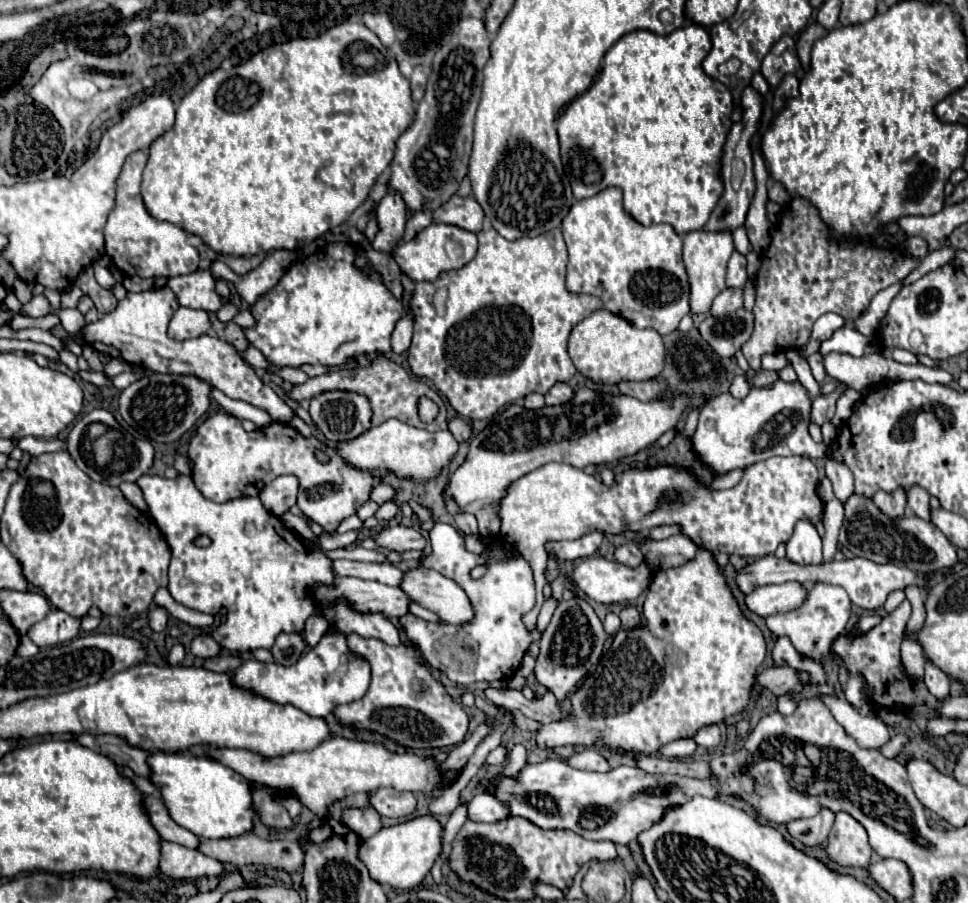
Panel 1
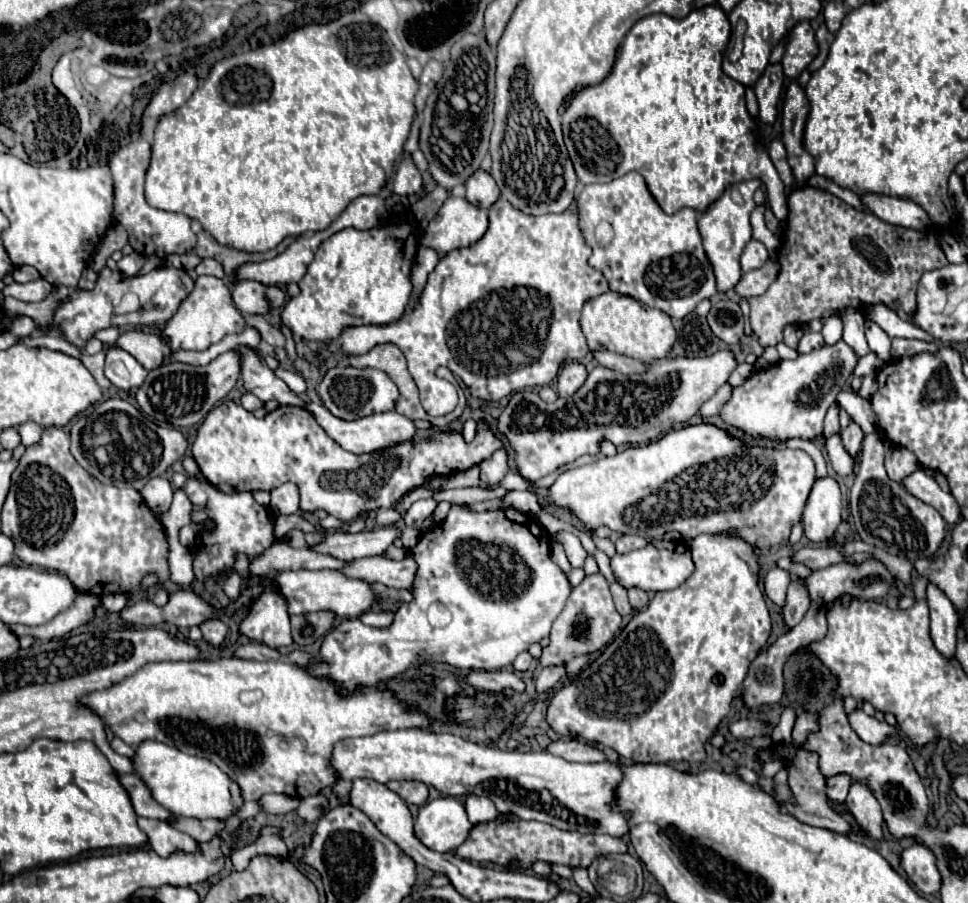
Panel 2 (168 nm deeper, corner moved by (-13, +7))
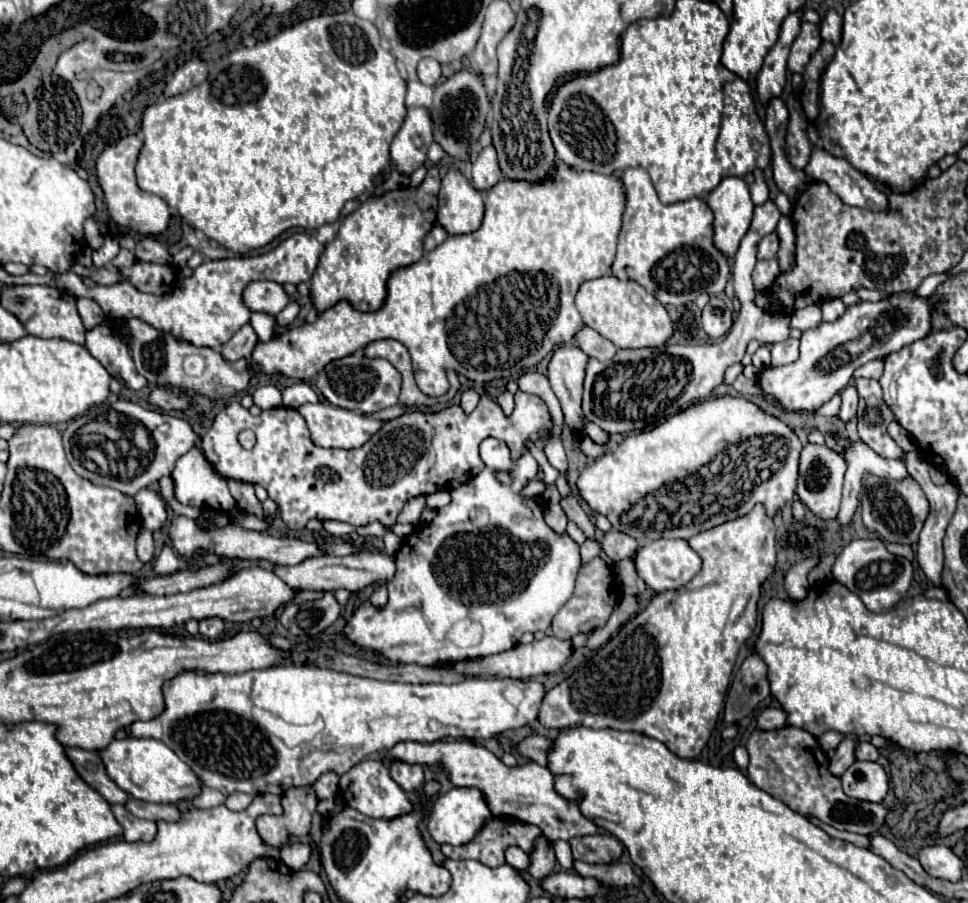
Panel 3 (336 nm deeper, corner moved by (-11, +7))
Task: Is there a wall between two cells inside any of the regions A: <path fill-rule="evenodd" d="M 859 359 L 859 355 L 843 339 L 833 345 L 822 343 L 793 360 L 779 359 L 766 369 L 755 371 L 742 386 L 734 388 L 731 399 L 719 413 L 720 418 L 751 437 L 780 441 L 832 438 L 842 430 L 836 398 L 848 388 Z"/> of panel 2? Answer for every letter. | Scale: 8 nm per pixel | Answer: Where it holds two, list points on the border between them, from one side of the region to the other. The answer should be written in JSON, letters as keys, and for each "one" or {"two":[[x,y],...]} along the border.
{"A":{"two":[[835,404],[832,404],[826,410],[822,423],[821,437]]}}

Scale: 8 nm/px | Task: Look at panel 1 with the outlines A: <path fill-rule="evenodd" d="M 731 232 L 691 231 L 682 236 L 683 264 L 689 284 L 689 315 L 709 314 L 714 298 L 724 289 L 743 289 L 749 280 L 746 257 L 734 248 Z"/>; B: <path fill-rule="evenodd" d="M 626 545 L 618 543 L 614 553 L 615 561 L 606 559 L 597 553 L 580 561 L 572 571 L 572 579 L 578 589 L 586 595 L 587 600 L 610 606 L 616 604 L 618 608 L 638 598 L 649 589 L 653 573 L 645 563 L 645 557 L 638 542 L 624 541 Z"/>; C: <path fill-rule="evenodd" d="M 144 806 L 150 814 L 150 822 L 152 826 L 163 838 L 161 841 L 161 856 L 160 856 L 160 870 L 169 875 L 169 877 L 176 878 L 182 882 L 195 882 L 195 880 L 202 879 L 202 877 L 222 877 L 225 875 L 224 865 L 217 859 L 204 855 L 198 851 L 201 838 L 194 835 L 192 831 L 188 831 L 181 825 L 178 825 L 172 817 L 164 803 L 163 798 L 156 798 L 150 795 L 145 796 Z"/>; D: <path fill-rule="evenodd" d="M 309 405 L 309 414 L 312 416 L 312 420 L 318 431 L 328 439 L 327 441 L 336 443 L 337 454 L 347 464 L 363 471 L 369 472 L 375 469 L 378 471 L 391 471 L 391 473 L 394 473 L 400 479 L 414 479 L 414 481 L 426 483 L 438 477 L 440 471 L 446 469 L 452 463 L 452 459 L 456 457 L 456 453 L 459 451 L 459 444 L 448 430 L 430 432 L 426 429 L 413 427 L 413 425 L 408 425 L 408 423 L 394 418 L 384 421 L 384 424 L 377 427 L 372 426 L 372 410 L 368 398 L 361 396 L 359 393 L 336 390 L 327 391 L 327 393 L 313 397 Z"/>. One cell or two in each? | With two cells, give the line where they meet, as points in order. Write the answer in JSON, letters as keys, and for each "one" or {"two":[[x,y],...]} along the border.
{"A":{"two":[[734,249],[726,263],[724,281],[727,287]]},"B":{"two":[[615,560],[629,567],[644,563]]},"C":{"two":[[163,840],[177,842],[189,848],[197,848]]},"D":{"two":[[373,426],[354,439],[336,444]]}}

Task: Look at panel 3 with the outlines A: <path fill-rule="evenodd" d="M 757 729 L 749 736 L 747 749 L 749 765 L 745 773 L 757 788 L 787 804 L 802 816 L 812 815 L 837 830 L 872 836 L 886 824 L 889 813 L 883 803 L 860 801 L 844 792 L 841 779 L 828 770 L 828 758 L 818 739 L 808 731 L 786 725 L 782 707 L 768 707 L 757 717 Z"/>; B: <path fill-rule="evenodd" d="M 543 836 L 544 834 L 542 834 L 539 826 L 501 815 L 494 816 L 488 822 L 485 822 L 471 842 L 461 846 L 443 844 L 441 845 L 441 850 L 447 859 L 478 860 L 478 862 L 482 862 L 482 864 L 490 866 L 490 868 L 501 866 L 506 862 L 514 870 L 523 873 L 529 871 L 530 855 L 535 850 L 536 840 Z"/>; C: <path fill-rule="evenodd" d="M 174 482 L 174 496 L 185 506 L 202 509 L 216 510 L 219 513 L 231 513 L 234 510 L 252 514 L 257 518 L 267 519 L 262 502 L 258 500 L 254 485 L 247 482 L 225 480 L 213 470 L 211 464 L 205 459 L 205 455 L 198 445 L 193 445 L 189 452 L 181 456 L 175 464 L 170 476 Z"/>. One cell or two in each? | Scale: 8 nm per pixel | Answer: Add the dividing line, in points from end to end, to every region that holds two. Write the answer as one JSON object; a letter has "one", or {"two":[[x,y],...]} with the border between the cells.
{"A":{"two":[[785,725],[770,730],[757,729]]},"B":{"two":[[529,855],[517,845],[513,845],[504,852],[505,861]]},"C":{"two":[[228,481],[227,487],[230,495],[235,500],[237,509]]}}

